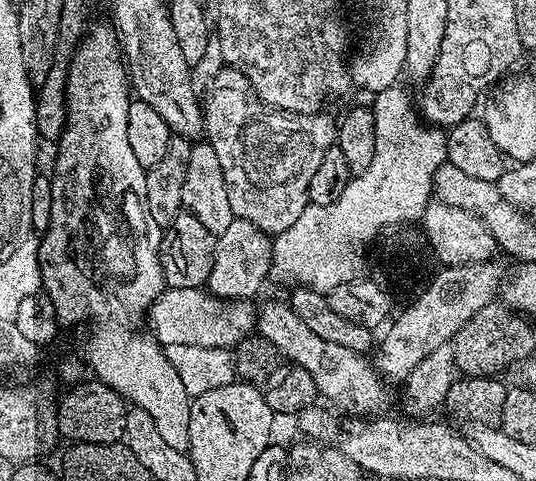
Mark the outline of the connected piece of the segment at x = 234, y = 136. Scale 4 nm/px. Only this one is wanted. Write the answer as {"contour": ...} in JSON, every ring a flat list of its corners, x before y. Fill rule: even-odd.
{"contour":[[224,66,213,77,202,105,205,140,213,146,221,161,221,174,225,174,225,190,229,192,229,206,235,217,253,222,253,226,268,234,289,230,289,226,293,226,293,222,297,222,297,218,301,218,307,208,309,182,313,179,314,172,321,167,325,150,336,143,336,121,331,121,327,114,297,116,267,107,253,90,249,78,230,66]]}

